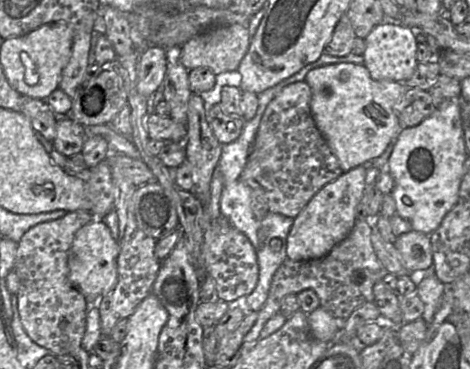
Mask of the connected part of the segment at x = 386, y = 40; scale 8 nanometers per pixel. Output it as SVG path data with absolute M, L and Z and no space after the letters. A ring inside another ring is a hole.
M394 23L375 26L365 39L364 65L376 81L406 81L411 78L418 65L416 58L418 41L411 28Z

